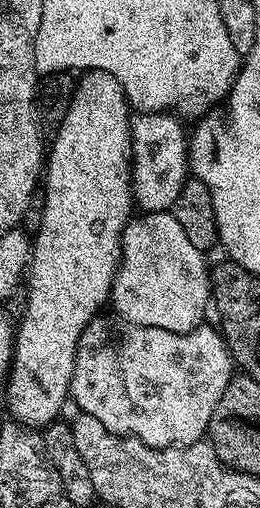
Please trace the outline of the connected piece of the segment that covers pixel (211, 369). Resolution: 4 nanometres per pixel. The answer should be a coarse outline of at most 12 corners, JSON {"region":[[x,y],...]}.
{"region":[[98,316],[69,397],[166,450],[206,437],[235,363],[216,325]]}

